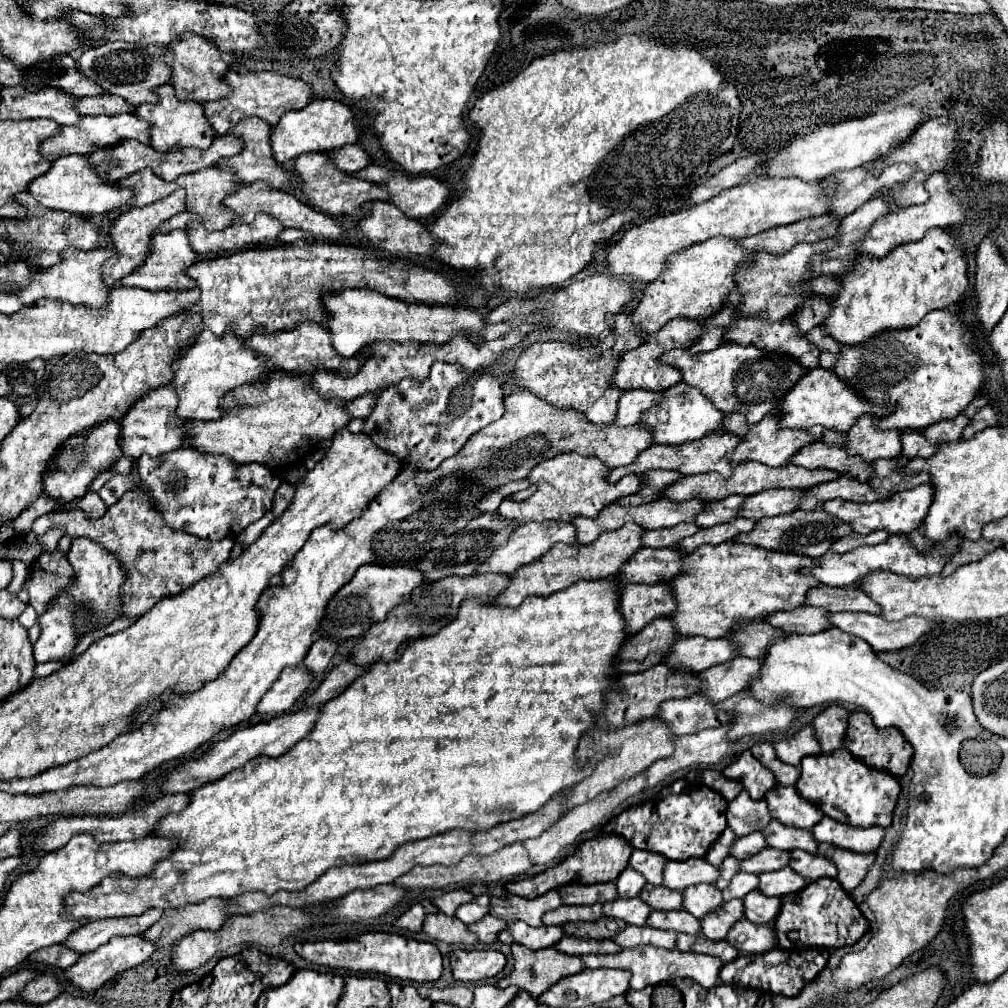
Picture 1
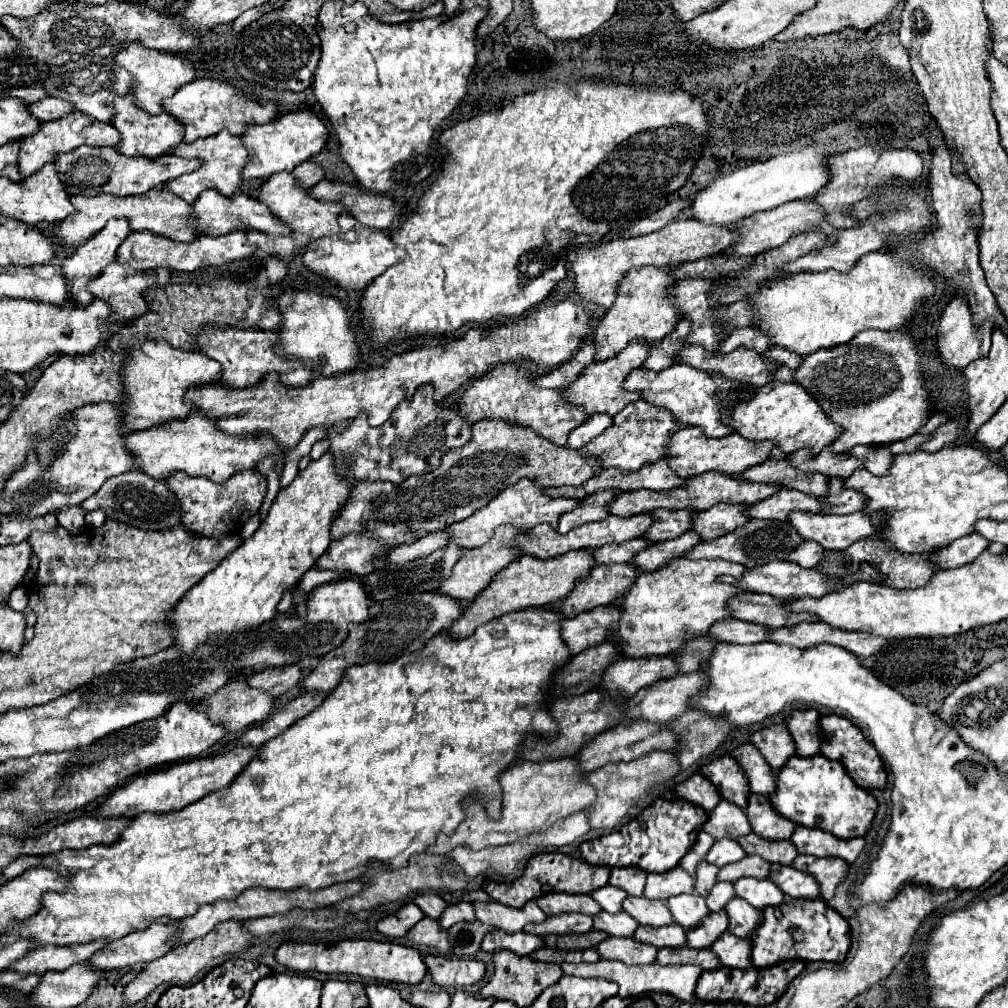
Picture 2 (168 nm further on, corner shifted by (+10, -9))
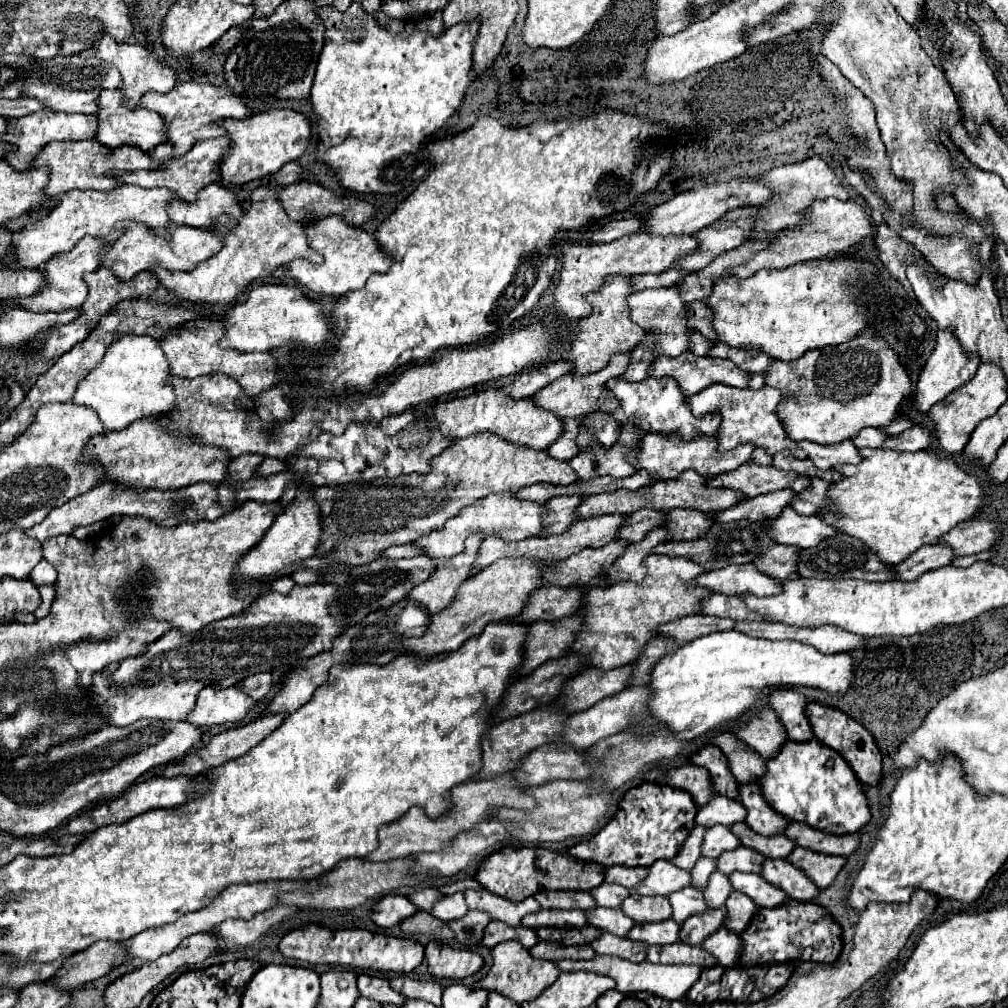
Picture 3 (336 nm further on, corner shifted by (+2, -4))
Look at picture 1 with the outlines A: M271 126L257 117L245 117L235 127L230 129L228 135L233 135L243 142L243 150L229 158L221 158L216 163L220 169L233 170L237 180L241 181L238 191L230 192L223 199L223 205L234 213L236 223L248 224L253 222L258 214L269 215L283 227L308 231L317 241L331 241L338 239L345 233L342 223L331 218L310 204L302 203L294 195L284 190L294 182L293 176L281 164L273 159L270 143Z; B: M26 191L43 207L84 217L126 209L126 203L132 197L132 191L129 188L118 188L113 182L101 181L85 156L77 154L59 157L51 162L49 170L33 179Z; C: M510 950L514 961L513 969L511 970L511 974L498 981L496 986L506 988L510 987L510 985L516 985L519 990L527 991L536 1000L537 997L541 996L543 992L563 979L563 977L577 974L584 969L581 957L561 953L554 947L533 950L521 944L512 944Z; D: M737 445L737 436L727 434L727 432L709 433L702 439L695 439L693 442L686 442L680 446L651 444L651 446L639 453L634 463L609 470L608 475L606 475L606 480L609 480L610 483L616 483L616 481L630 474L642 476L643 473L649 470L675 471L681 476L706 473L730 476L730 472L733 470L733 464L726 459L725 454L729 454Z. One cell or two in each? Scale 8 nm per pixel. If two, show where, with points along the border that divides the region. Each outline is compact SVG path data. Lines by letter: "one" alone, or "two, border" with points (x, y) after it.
A: two, border (242, 184), (264, 181), (269, 186), (283, 190)
B: one
C: one
D: one

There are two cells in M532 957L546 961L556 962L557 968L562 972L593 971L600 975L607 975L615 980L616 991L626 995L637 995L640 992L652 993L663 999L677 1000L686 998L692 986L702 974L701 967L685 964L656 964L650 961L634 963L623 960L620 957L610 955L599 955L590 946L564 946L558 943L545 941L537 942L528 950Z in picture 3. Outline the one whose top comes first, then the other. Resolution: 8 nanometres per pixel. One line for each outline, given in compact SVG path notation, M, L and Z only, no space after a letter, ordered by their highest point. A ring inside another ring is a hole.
M539 941L528 951L532 957L553 962L559 960L589 960L596 956L596 951L590 944L564 946L558 943Z
M599 954L589 960L559 960L556 961L556 964L557 968L562 972L593 971L593 973L607 975L615 980L616 991L626 995L647 992L667 1000L686 998L686 994L690 992L690 989L702 974L701 967L692 965L656 964L646 960L642 961L642 963L634 963L620 957Z

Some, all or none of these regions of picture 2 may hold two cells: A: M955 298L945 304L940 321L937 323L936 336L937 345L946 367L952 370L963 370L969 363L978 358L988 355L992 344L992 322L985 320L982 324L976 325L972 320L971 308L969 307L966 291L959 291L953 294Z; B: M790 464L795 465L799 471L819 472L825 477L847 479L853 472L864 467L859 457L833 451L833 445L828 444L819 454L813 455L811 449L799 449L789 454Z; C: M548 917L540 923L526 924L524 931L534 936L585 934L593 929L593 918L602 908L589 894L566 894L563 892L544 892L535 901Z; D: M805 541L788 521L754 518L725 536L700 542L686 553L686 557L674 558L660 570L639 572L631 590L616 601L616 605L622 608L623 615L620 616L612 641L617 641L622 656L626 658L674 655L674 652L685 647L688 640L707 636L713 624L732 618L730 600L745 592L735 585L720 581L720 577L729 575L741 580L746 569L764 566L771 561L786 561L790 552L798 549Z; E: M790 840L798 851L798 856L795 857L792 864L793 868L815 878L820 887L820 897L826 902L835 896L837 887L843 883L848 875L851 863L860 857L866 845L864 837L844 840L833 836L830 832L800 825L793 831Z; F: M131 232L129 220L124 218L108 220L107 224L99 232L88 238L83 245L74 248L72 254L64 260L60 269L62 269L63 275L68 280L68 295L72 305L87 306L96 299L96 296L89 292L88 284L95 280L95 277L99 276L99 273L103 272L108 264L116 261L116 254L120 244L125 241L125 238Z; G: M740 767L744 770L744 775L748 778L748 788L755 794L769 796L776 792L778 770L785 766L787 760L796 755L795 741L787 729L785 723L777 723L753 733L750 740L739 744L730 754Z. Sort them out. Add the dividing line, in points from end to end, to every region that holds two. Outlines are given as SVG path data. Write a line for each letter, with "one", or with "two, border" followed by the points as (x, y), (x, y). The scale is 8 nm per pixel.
A: one
B: one
C: two, border (548, 917), (561, 912), (580, 912), (586, 913), (591, 917)
D: two, border (686, 558), (721, 558), (741, 563), (746, 568)
E: two, border (798, 855), (833, 856), (843, 859), (849, 865)
F: one
G: two, border (749, 741), (755, 745), (762, 757), (776, 772)

